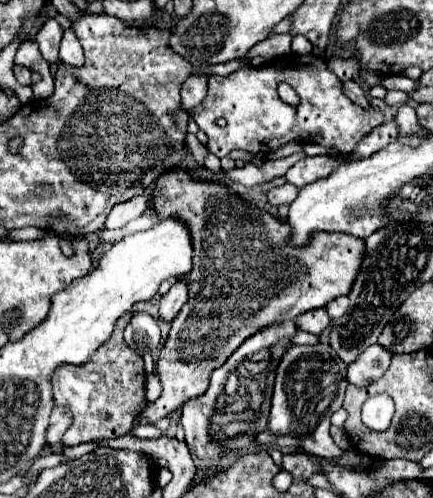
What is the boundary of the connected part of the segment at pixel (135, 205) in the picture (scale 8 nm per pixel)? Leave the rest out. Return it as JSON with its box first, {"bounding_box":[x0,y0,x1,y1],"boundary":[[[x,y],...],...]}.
{"bounding_box":[105,184,155,228],"boundary":[[[151,184],[149,188],[145,188],[143,194],[131,198],[129,202],[117,204],[117,206],[111,210],[111,214],[107,216],[105,228],[121,228],[121,226],[125,226],[127,222],[131,222],[131,220],[143,216],[145,210],[151,208],[151,198],[153,198],[151,192],[153,192],[153,188],[155,188],[155,184]]]}

